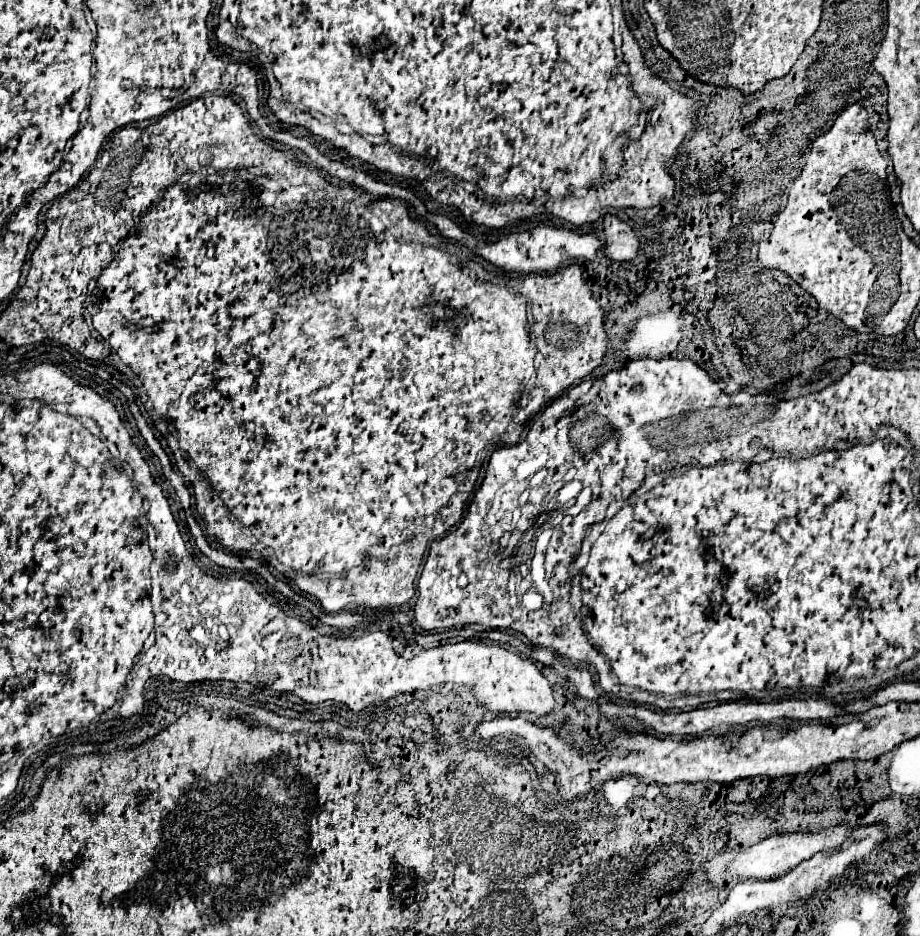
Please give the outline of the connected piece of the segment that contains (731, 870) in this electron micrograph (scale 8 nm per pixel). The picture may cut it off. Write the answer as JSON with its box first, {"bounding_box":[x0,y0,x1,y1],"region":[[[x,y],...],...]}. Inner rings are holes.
{"bounding_box":[726,825,856,879],"region":[[[838,825],[834,829],[824,829],[820,833],[790,833],[790,835],[774,835],[762,843],[756,843],[754,847],[746,851],[738,851],[736,859],[728,867],[726,875],[732,879],[744,877],[744,879],[770,879],[776,875],[784,875],[790,869],[794,869],[798,863],[814,857],[816,853],[828,853],[836,851],[844,839],[848,839],[856,829],[850,825]]]}

